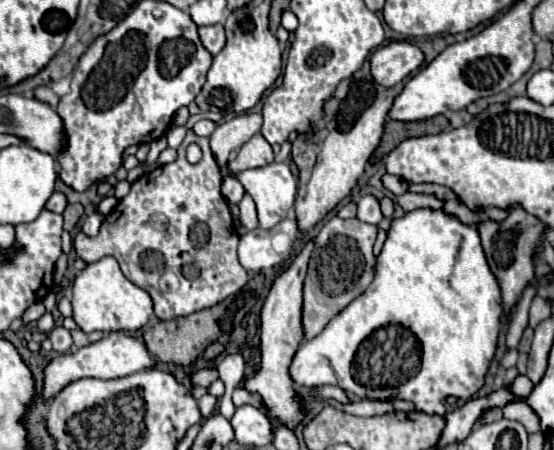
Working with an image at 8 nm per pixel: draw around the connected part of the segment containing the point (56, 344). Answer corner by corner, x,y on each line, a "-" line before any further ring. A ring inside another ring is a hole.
54,327
54,329
48,333
48,339
52,341
52,349
54,349
56,353
68,353
70,347
72,347
70,331
66,331
64,327

